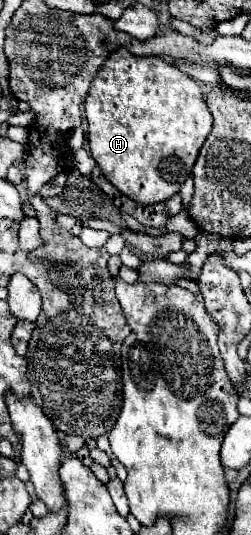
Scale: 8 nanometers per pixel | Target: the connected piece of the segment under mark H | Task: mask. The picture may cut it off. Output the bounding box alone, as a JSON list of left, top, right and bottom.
[84,47,212,205]

